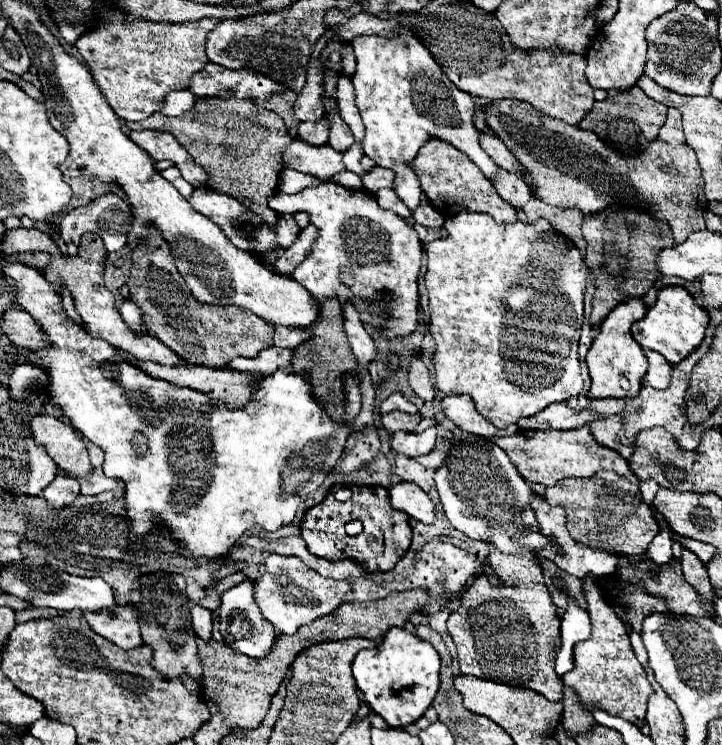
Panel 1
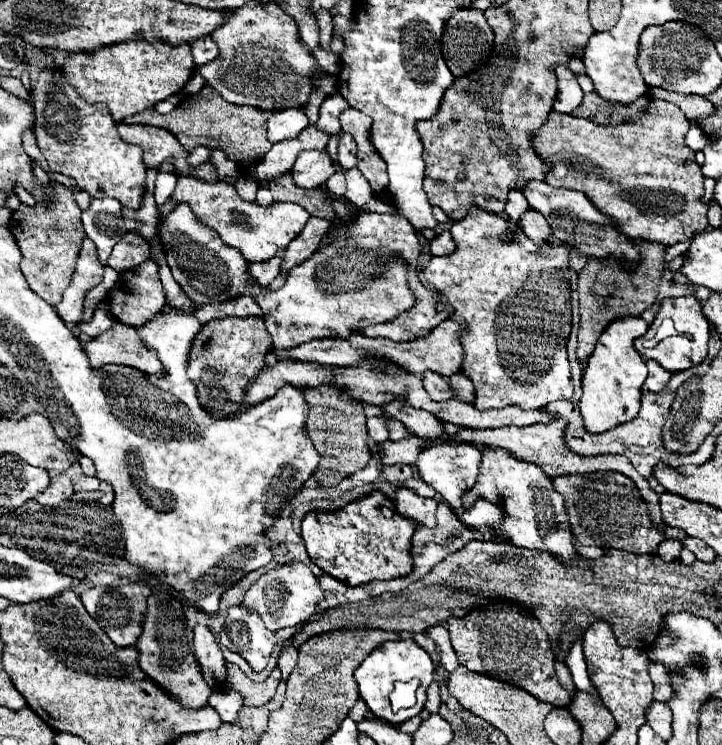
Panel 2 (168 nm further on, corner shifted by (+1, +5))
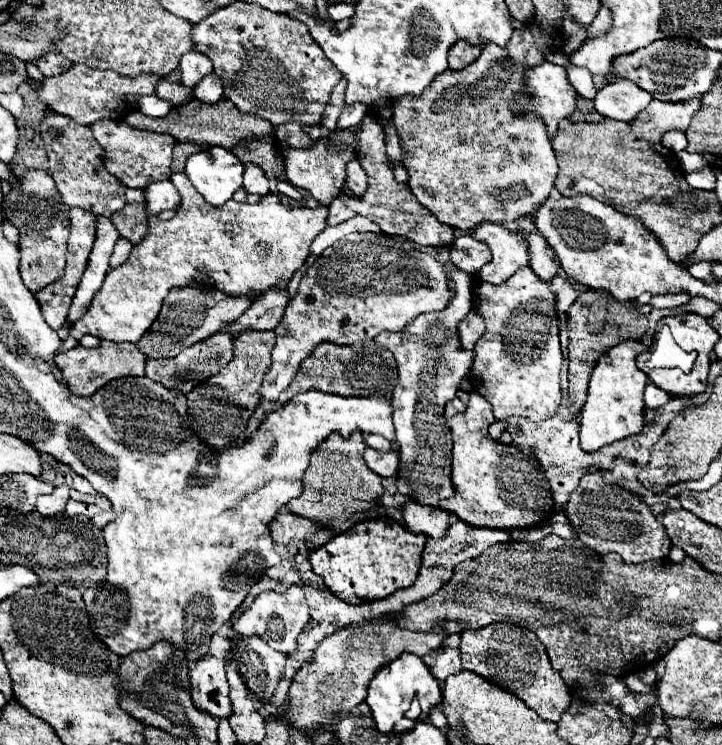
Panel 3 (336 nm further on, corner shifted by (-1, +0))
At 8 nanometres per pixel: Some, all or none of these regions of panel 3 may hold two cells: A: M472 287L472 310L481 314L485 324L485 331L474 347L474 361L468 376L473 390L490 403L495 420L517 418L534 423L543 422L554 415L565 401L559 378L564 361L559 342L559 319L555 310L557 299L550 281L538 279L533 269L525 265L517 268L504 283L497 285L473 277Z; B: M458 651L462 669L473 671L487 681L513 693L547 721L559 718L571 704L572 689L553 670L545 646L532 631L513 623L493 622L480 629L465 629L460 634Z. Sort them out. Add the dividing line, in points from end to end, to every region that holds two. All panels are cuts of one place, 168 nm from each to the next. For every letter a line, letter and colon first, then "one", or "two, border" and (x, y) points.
A: one
B: one

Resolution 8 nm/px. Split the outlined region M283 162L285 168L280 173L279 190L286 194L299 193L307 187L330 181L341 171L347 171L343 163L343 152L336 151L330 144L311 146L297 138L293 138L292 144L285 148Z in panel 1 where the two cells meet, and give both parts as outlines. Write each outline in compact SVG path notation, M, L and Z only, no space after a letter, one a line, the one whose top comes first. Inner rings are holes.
M293 138L283 155L285 168L300 171L311 177L330 181L334 175L347 171L343 163L343 152L336 151L330 144L311 146L303 140Z
M284 168L280 173L279 190L286 194L296 194L307 187L323 183L322 180L311 177L300 171Z

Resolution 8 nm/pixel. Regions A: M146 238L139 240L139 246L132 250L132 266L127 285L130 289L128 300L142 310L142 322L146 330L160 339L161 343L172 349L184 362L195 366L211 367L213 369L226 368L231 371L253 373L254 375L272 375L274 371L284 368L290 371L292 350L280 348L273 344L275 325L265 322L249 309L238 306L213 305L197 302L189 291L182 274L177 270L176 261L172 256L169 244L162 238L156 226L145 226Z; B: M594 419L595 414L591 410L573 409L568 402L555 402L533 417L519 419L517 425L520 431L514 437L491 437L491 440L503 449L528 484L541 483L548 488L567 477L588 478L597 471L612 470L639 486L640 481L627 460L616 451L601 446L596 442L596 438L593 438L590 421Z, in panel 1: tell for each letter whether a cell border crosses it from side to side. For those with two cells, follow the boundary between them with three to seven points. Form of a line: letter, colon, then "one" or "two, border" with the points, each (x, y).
A: two, border (273, 344), (263, 348), (254, 357), (241, 355), (234, 357), (225, 367)
B: two, border (589, 426), (584, 425), (571, 429), (520, 430)

